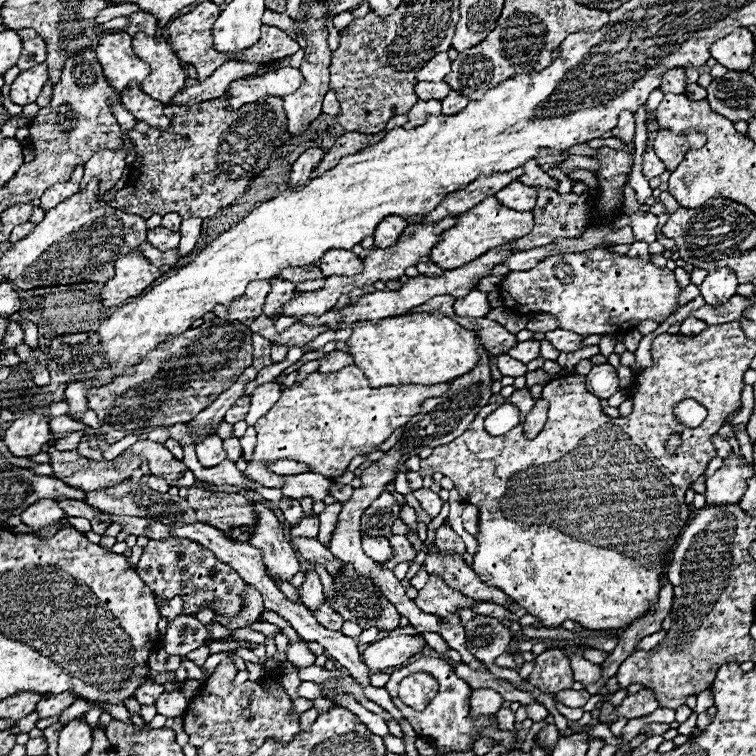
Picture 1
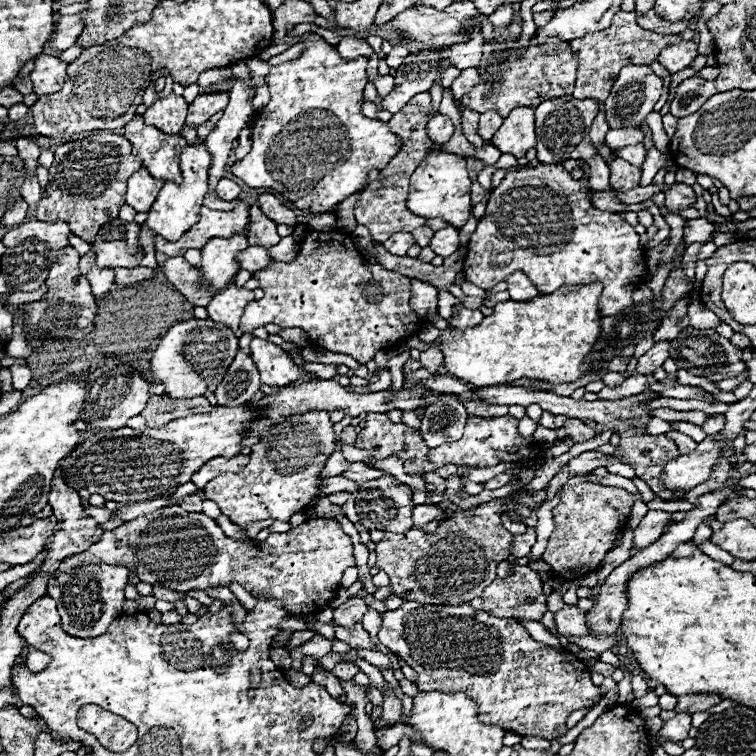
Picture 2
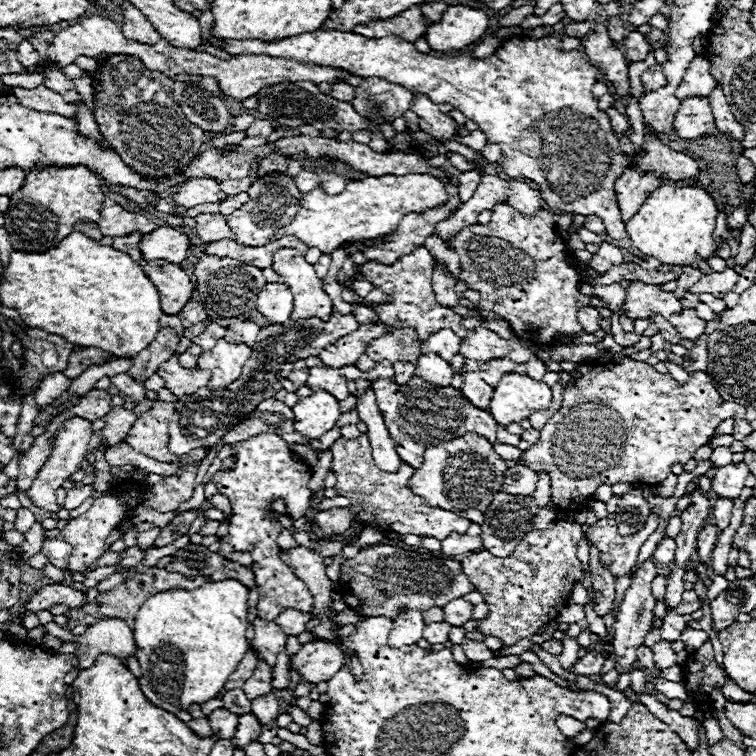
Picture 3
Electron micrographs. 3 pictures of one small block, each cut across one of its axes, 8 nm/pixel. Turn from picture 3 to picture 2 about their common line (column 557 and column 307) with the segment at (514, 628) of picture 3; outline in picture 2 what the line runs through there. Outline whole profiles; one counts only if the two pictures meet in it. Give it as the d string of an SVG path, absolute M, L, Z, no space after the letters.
M180 506L158 508L152 514L134 518L110 532L104 532L98 544L78 556L62 560L52 572L52 578L92 562L122 564L136 572L140 582L172 592L208 590L220 586L228 588L232 582L238 582L250 594L262 594L268 600L282 600L284 610L290 616L300 618L316 616L322 610L321 603L322 608L330 606L340 590L344 570L356 566L352 540L344 534L338 522L322 518L306 520L286 534L270 534L264 542L244 542L226 538L216 520L200 512L184 512Z

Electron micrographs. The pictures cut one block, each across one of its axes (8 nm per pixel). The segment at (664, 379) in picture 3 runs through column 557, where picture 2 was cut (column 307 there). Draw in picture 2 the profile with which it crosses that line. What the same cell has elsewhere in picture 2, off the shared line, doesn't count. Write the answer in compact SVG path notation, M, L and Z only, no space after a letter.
M308 412L306 416L288 418L276 424L272 430L260 434L260 442L252 446L250 462L244 466L242 472L236 474L226 472L222 476L216 476L214 480L210 480L210 484L202 488L202 498L214 500L220 506L222 514L226 514L230 522L240 526L242 530L246 530L252 522L260 522L268 518L288 522L292 514L304 510L310 504L310 500L316 496L316 488L318 488L316 474L334 450L336 450L336 438L334 438L330 416L326 412Z

